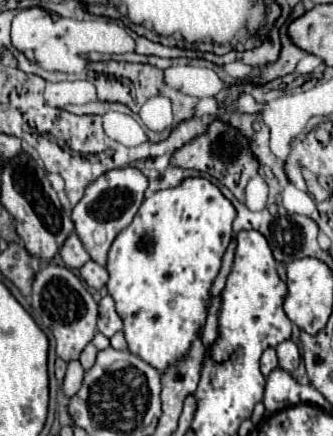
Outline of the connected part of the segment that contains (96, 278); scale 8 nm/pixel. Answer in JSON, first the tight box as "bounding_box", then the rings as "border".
{"bounding_box":[79,261,109,291],"border":[[[87,261],[87,263],[79,269],[79,273],[81,273],[83,281],[85,281],[89,287],[97,289],[97,291],[99,291],[99,289],[107,283],[107,279],[109,279],[107,269],[101,267],[101,265],[97,265],[95,261]]]}

